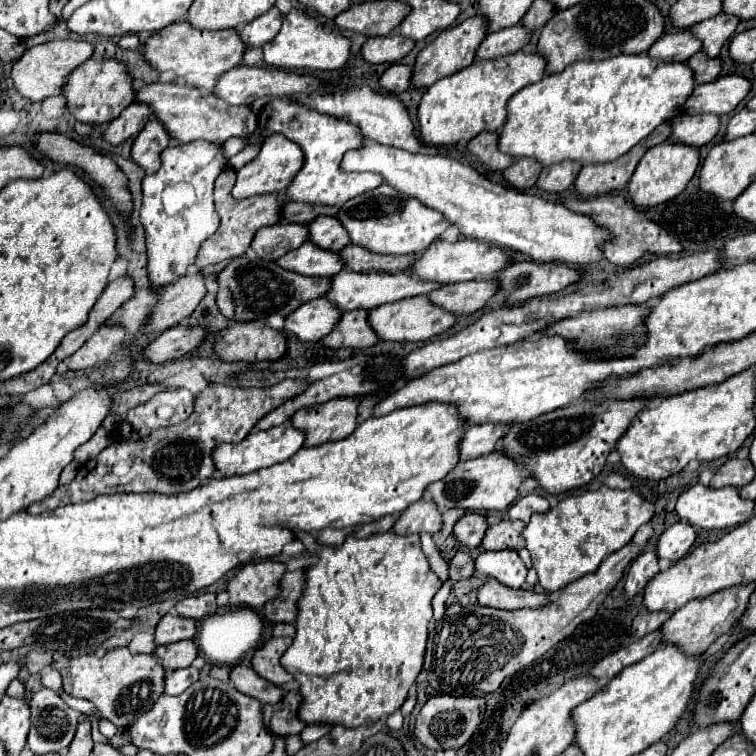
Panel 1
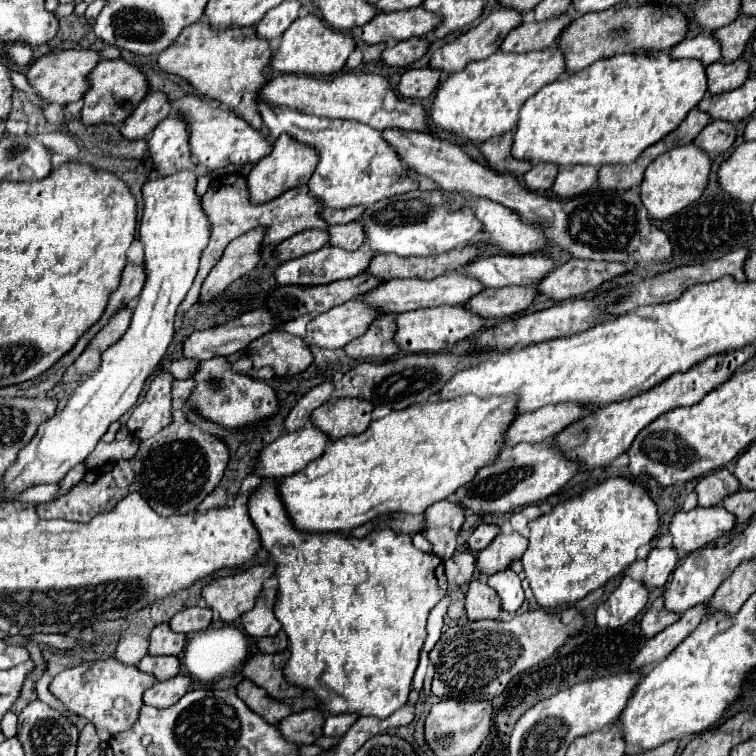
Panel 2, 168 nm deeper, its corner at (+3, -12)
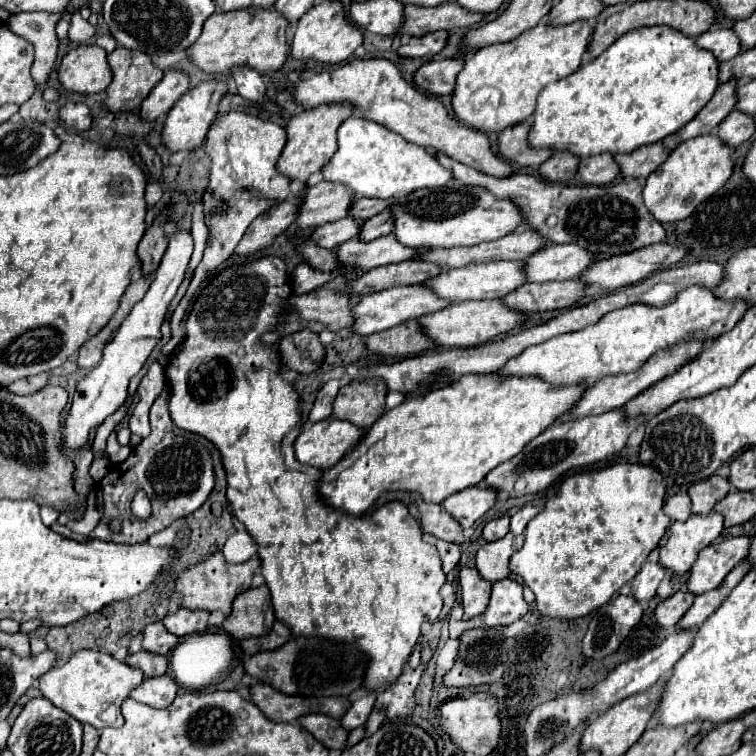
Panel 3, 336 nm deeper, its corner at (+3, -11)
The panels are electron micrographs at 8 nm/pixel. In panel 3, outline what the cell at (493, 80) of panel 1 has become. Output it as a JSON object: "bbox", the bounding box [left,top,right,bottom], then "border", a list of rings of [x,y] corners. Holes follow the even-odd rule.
{"bbox":[453,21,593,133],"border":[[[543,21],[541,25],[525,31],[521,37],[513,41],[493,43],[467,55],[465,67],[457,77],[457,89],[453,93],[453,111],[457,119],[467,127],[479,129],[483,133],[491,133],[491,131],[501,133],[505,127],[525,121],[529,115],[533,115],[537,97],[547,83],[567,77],[579,69],[579,65],[583,63],[583,55],[587,51],[591,33],[593,33],[593,25],[589,21],[575,21],[569,25],[547,25]]]}

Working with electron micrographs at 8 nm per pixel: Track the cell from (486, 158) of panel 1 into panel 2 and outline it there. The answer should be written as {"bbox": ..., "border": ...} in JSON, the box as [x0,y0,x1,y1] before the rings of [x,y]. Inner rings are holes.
{"bbox":[479,132,531,176],"border":[[[507,132],[507,134],[495,136],[495,138],[489,138],[487,142],[483,142],[479,152],[483,154],[483,158],[489,162],[489,166],[495,172],[501,172],[501,174],[509,172],[509,174],[521,176],[531,168],[531,164],[525,164],[521,160],[513,160],[511,144],[513,144],[513,132]]]}

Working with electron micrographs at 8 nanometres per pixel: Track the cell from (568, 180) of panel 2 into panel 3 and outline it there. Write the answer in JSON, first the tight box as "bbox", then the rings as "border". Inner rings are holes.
{"bbox":[579,155,619,185],"border":[[[593,155],[593,159],[581,159],[579,179],[589,185],[607,185],[619,177],[619,165],[613,155]]]}

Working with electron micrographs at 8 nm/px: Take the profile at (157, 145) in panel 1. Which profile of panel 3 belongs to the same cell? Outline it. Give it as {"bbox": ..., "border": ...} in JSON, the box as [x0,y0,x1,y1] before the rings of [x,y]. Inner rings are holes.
{"bbox":[163,81,227,151],"border":[[[203,81],[197,87],[189,89],[177,103],[175,107],[167,113],[165,119],[165,129],[163,129],[163,143],[171,149],[171,151],[185,151],[185,149],[197,149],[205,137],[209,127],[213,125],[213,121],[217,119],[219,113],[219,103],[223,99],[223,95],[227,93],[227,83],[225,81]]]}

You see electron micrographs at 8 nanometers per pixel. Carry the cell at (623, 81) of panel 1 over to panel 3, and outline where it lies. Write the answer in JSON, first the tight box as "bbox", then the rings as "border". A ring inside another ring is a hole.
{"bbox":[529,27,719,157],"border":[[[641,27],[619,37],[605,53],[581,65],[569,77],[549,83],[535,109],[535,123],[529,133],[529,145],[553,151],[571,151],[577,157],[599,153],[631,153],[637,147],[657,143],[687,125],[713,97],[719,87],[719,61],[707,49],[701,49],[693,37],[673,27]]]}

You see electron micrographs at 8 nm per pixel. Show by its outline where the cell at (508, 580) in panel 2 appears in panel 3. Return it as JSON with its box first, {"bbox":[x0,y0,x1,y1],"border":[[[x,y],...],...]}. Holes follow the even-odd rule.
{"bbox":[483,579,529,627],"border":[[[503,579],[499,583],[493,583],[491,601],[483,613],[483,619],[487,627],[499,627],[525,617],[527,611],[529,605],[523,599],[521,585],[513,579]]]}

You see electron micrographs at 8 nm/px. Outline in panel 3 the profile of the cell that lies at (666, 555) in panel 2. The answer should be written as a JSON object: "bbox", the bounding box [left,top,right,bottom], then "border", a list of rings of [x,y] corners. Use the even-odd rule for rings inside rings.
{"bbox":[631,561,665,601],"border":[[[647,561],[643,565],[643,569],[635,575],[635,579],[631,581],[631,595],[637,599],[637,601],[643,601],[643,599],[651,599],[655,595],[655,589],[657,585],[661,583],[661,579],[665,577],[665,569],[659,565],[659,563],[651,563]]]}

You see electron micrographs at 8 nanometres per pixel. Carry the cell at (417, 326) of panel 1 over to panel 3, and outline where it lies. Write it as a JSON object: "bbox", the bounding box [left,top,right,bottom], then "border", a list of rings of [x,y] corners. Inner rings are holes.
{"bbox":[419,299,525,347],"border":[[[495,299],[495,301],[453,303],[451,307],[443,309],[443,311],[421,317],[419,323],[425,327],[425,333],[435,343],[439,343],[439,347],[477,347],[477,345],[483,345],[501,333],[509,333],[515,325],[523,323],[523,319],[525,317],[519,309],[513,311],[513,307],[507,307],[499,299]]]}

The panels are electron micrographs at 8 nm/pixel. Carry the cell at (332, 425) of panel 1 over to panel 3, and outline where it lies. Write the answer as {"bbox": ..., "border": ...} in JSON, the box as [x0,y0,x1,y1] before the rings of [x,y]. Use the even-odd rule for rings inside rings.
{"bbox":[333,379,387,427],"border":[[[383,379],[351,381],[339,389],[333,403],[333,417],[347,419],[359,427],[371,427],[385,411],[387,387]]]}

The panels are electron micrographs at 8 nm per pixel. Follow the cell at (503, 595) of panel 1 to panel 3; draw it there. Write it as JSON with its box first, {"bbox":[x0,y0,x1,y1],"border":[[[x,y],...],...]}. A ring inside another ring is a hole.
{"bbox":[459,567,491,619],"border":[[[463,567],[459,573],[459,587],[461,587],[461,599],[465,611],[463,619],[481,615],[489,603],[491,583],[481,579],[481,575],[477,575],[477,569]]]}

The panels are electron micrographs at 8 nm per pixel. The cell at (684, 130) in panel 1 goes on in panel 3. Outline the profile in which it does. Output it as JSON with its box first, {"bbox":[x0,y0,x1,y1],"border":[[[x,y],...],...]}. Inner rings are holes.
{"bbox":[717,111,755,147],"border":[[[733,111],[723,123],[721,129],[717,131],[719,139],[731,147],[739,147],[741,143],[749,141],[755,133],[755,121],[751,115],[745,115],[741,111]]]}

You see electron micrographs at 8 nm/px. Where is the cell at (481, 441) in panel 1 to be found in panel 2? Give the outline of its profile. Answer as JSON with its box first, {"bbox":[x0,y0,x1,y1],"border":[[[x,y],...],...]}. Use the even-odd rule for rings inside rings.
{"bbox":[503,408,581,448],"border":[[[539,408],[537,412],[527,412],[517,416],[503,434],[503,448],[513,448],[521,442],[543,442],[553,432],[571,424],[581,416],[581,408]]]}

